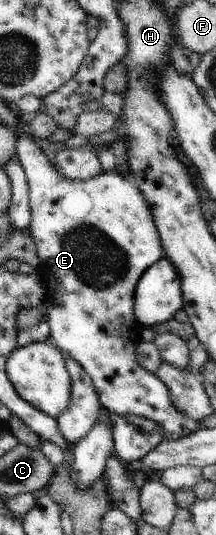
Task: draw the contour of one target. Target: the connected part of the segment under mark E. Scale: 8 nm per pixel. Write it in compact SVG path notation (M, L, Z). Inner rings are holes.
M21 131L18 141L16 141L16 154L18 155L17 159L24 169L29 184L29 205L32 217L32 221L30 221L30 232L32 239L35 241L37 255L41 262L34 273L42 277L44 289L46 289L42 308L45 313L45 319L48 321L50 327L50 337L48 337L47 343L60 350L65 357L74 359L74 361L90 375L90 378L94 381L100 404L103 406L103 409L111 415L140 415L140 417L152 419L152 421L156 421L156 423L162 427L162 433L164 433L165 439L182 439L182 437L186 437L186 435L190 436L190 433L194 433L194 431L200 428L198 421L188 419L184 413L180 413L180 411L174 407L172 399L170 399L168 387L166 387L154 373L145 371L136 363L135 352L138 342L140 341L139 335L141 329L138 326L134 314L134 295L136 287L142 275L164 254L162 239L160 239L160 233L158 233L158 229L156 229L154 217L152 217L152 213L150 213L150 209L148 209L148 203L146 203L144 193L138 189L138 185L135 185L130 178L122 177L122 175L118 175L118 173L104 172L98 175L98 177L92 177L92 179L86 181L66 179L60 171L54 169L49 157L36 145L36 141L34 141L27 131Z

